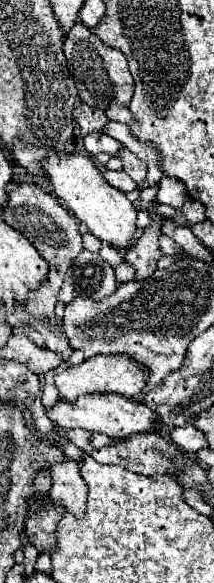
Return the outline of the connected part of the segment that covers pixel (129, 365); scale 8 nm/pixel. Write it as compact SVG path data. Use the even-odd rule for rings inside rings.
M114 354L114 356L94 356L84 360L78 366L70 366L64 368L56 374L56 388L60 392L60 396L68 402L74 402L80 394L92 394L92 392L112 392L112 394L122 394L126 398L134 398L138 396L144 386L148 384L148 374L146 374L146 366L130 356L122 356L122 354Z

